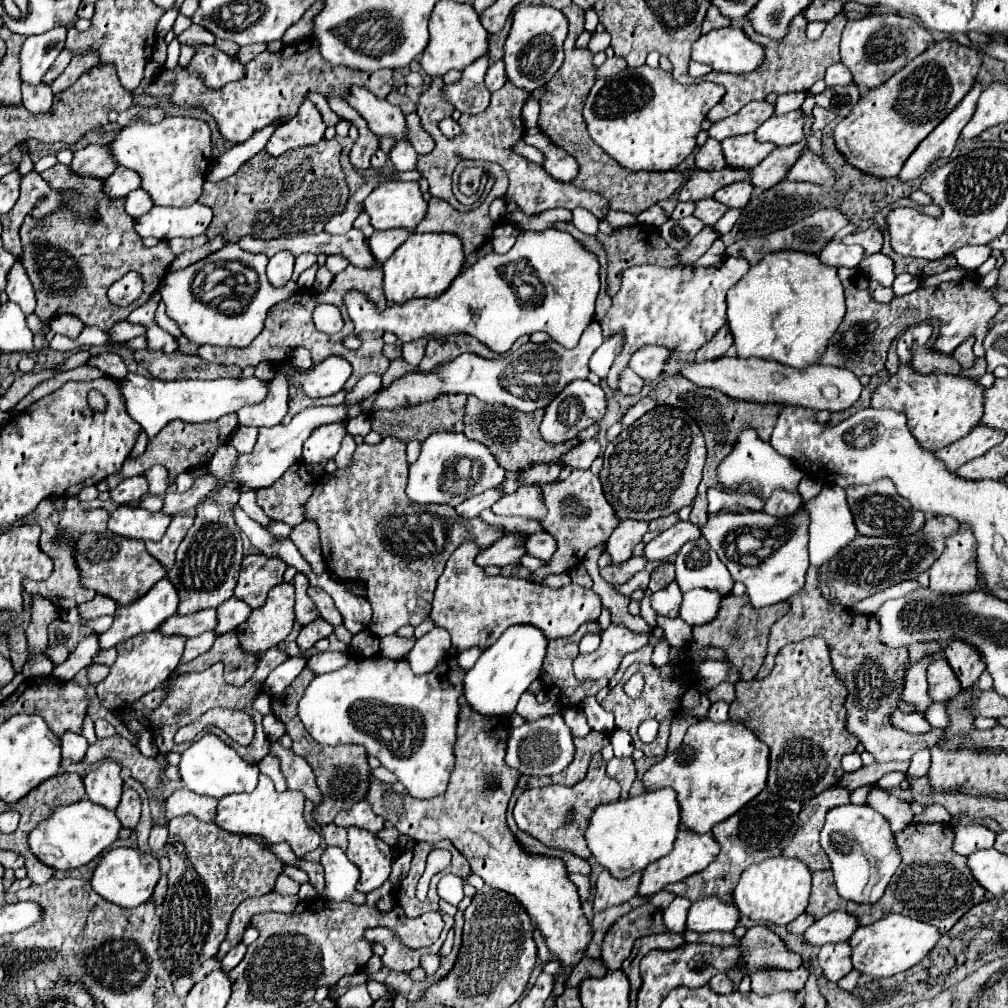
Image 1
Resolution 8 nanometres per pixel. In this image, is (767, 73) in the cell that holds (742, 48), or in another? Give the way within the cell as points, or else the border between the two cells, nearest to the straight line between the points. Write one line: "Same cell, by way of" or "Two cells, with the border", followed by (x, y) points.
Two cells, with the border (708, 70), (744, 75), (755, 72), (765, 62), (765, 46), (750, 40), (741, 25)

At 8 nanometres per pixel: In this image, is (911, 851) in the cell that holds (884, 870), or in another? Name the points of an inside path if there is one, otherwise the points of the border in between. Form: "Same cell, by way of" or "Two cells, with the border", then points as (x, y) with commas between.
Two cells, with the border (842, 901), (873, 904), (882, 898), (888, 884), (891, 883), (892, 876), (894, 876), (898, 866), (901, 864), (901, 854), (896, 844), (895, 833)

